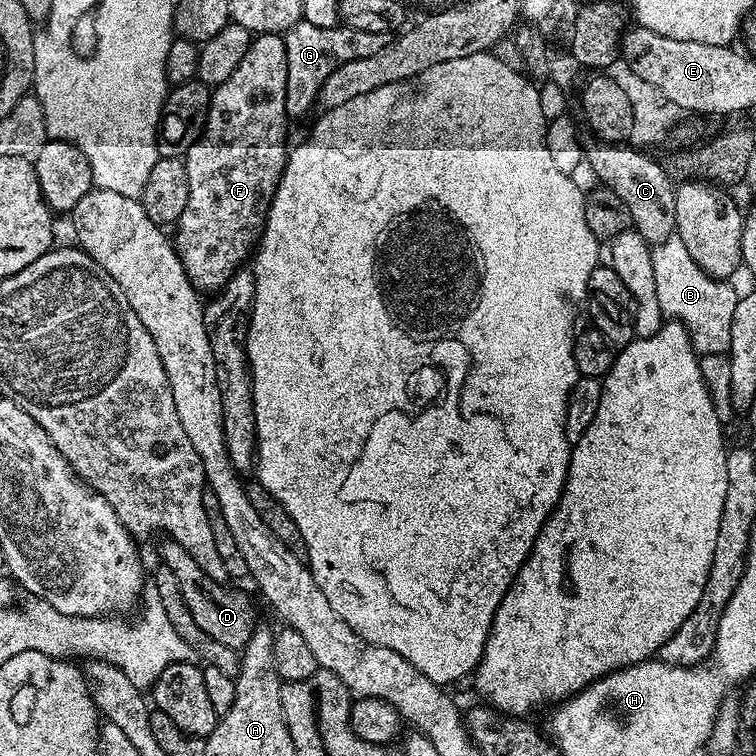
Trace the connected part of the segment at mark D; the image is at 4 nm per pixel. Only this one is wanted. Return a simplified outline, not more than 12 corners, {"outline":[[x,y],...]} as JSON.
{"outline":[[178,542],[160,560],[200,629],[243,650],[257,623],[247,594],[211,580]]}

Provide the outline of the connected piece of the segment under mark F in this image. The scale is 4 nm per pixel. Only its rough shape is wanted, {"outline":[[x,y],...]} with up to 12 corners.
{"outline":[[283,35],[212,88],[174,245],[201,294],[249,263],[282,178]]}

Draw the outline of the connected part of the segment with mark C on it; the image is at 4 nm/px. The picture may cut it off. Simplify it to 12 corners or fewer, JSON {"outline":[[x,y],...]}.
{"outline":[[592,142],[586,168],[630,210],[648,244],[676,231],[663,163],[627,143]]}

